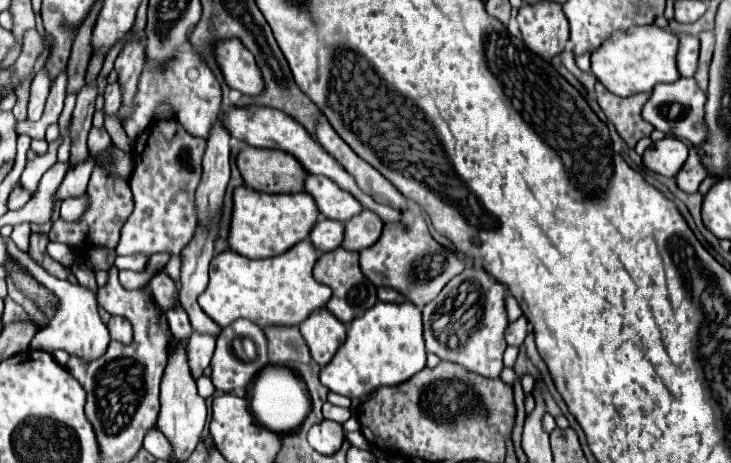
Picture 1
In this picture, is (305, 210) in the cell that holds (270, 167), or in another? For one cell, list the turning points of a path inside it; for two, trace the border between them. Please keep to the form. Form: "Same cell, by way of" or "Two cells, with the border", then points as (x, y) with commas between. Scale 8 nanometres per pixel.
Two cells, with the border (243, 185), (246, 185), (248, 186), (248, 188), (254, 190), (258, 190), (258, 192), (267, 192), (268, 194), (293, 194), (296, 192), (303, 191)

